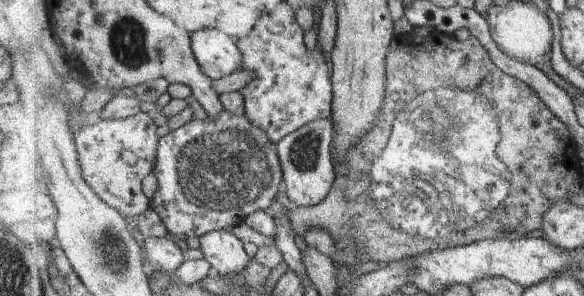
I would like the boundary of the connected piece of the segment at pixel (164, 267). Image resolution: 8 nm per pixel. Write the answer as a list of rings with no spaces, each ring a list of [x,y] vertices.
[[[148,237],[144,243],[147,252],[147,268],[149,271],[174,274],[178,266],[184,264],[184,250],[167,237]]]

